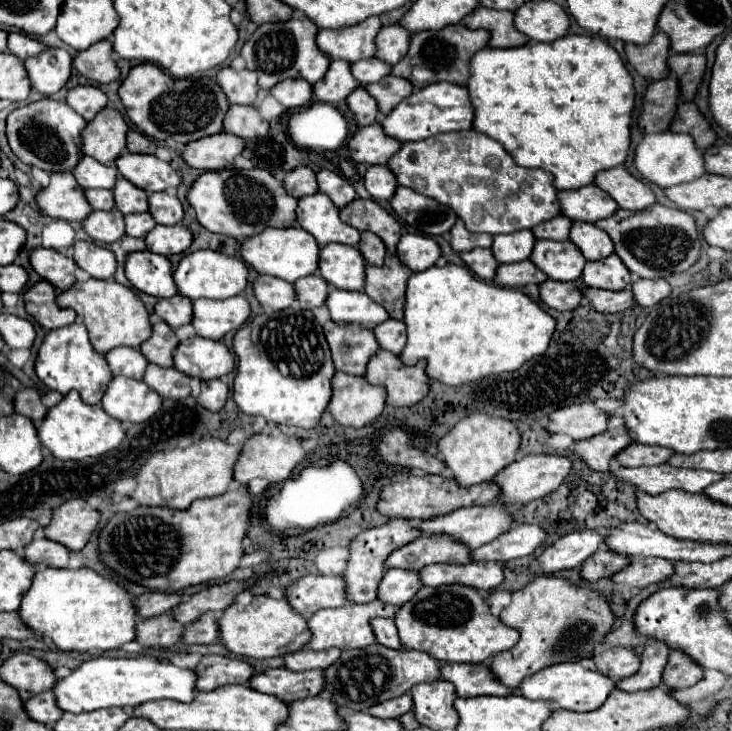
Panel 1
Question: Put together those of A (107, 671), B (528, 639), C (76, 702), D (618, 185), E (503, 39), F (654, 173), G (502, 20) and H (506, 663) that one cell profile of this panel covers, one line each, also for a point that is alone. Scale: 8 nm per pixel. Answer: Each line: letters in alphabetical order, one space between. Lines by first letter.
A C
B H
D
E G
F

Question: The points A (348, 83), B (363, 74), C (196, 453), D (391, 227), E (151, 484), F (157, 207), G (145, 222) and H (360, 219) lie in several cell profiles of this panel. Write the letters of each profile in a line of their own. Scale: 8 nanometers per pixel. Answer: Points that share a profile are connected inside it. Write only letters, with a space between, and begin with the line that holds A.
A
B
C E
D H
F
G

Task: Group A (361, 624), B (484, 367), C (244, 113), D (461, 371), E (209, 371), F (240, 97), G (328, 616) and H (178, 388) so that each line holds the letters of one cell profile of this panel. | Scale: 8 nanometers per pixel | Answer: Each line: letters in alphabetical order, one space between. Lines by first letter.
A G
B D
C
E
F
H

